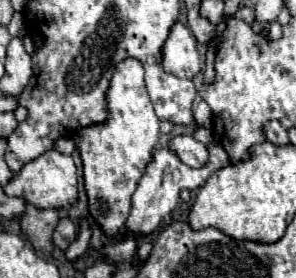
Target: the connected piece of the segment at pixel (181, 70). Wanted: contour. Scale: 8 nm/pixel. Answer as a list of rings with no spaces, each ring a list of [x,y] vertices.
[[[182,22],[174,24],[174,28],[170,32],[170,38],[164,44],[164,50],[162,50],[162,68],[166,72],[178,76],[178,78],[194,78],[202,70],[202,60],[198,56],[196,42],[192,40],[192,34],[186,32],[186,26]]]

